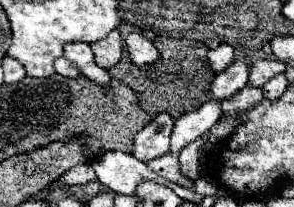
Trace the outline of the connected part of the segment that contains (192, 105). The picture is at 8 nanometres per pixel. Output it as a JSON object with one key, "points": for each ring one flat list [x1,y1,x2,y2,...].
{"points":[[156,36,154,46,160,52,160,60,156,60,150,66,136,68,134,64,128,66,128,54,124,52,122,60,108,70,110,76,118,78,124,84,128,84,130,88,134,88,138,92,140,106,152,118,158,116,160,112,166,112,176,120,182,114,198,110,204,102,208,102,210,100,210,86,216,76,216,74,212,74,214,70,206,58,208,46,200,44,200,42,196,44,192,40,172,40,172,38,164,38,164,36]]}

